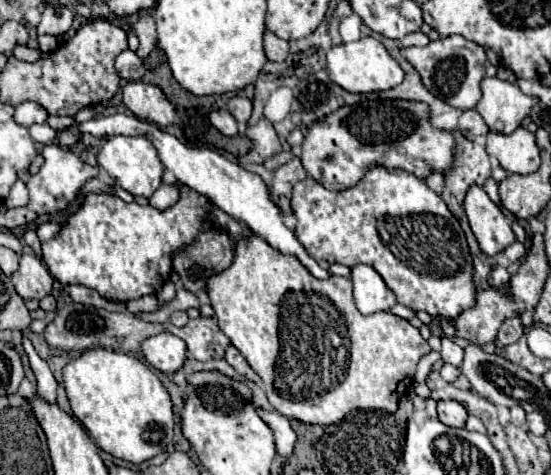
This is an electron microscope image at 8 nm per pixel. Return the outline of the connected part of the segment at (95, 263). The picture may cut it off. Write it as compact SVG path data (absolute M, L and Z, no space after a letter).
M180 186L178 204L164 212L152 206L138 206L136 202L126 204L118 196L88 194L82 208L68 218L62 236L42 244L42 258L62 286L88 286L112 302L156 294L170 280L170 256L174 248L190 244L202 228L220 230L206 218L208 206L210 200L206 196L186 186Z

